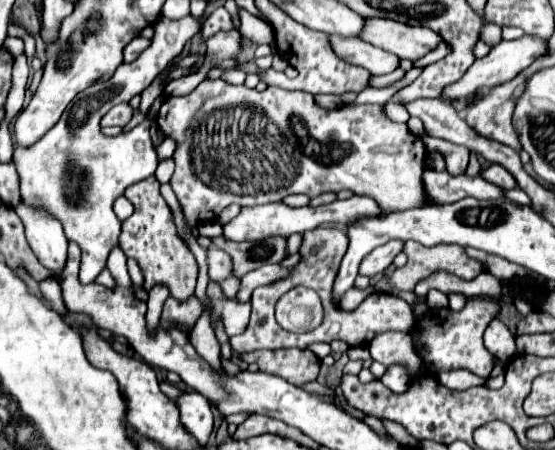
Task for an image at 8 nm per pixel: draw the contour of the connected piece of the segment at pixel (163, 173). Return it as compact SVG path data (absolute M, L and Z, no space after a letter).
M168 159L168 161L160 163L154 175L156 175L156 179L158 179L160 183L168 183L168 181L170 181L170 177L172 177L172 159Z

